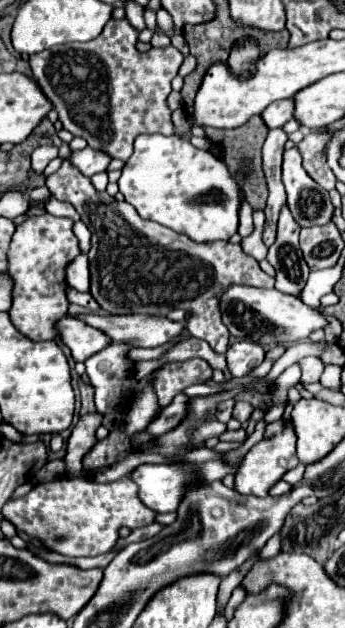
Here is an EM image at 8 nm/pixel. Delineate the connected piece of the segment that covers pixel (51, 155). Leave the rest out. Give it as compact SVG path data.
M40 146L31 154L31 168L35 172L43 172L51 160L58 156L58 148L55 146Z

